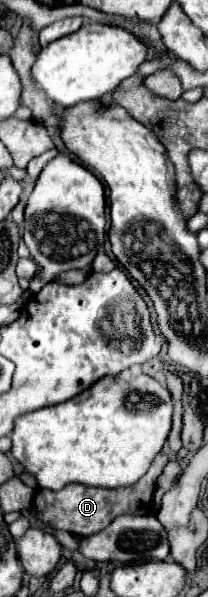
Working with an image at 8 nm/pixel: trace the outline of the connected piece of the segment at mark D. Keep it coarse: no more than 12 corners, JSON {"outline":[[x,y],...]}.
{"outline":[[162,451],[122,489],[70,483],[34,497],[46,527],[88,537],[118,515],[148,515]]}

